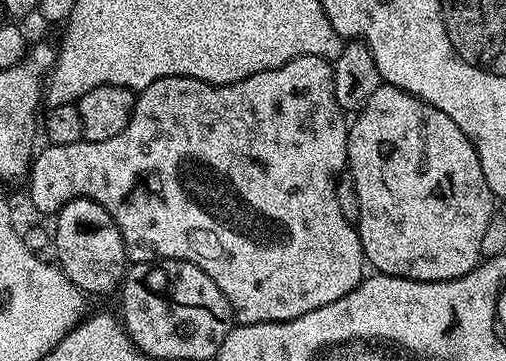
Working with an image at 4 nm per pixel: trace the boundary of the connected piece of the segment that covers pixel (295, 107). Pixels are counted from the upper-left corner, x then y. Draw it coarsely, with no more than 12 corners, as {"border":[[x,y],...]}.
{"border":[[325,57],[161,77],[120,135],[47,144],[131,262],[239,325],[344,299],[347,114]]}

